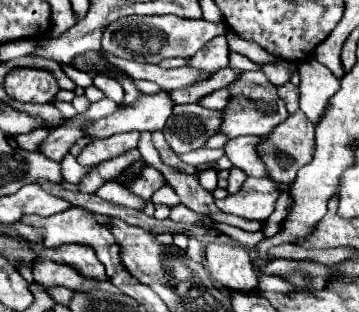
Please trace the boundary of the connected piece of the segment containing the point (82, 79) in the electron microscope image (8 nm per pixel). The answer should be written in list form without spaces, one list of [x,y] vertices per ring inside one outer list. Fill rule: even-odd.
[[[60,64],[63,71],[72,79],[77,86],[87,88],[93,85],[93,75],[73,68],[70,65]]]

